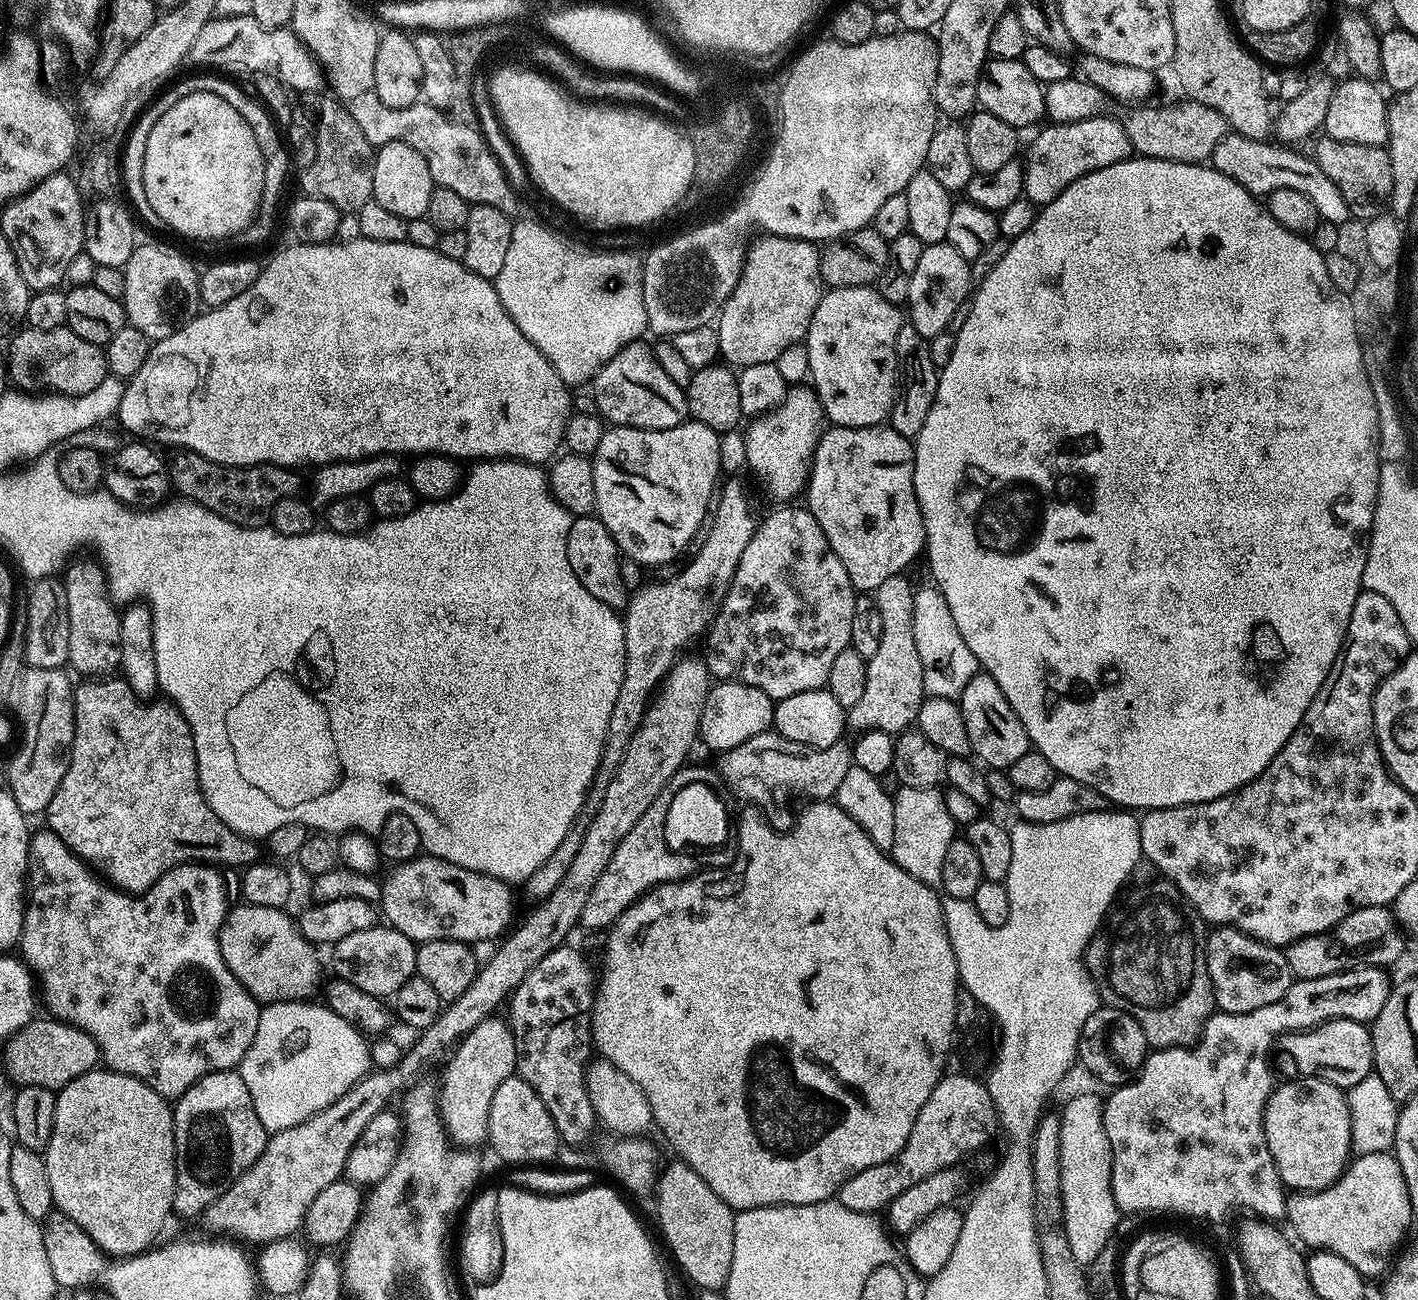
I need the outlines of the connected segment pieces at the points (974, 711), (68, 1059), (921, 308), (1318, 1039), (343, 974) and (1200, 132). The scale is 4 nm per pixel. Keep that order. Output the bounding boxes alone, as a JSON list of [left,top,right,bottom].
[[958,671,1030,770],[4,1018,101,1090],[907,242,973,338],[1278,1020,1373,1089],[333,924,416,998],[1118,98,1230,164]]

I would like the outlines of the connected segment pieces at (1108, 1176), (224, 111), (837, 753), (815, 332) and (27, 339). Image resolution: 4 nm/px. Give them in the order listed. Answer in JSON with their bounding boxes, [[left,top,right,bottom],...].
[[1060,1092,1122,1266],[146,94,266,240],[718,730,854,806],[808,287,904,428],[6,326,110,396]]

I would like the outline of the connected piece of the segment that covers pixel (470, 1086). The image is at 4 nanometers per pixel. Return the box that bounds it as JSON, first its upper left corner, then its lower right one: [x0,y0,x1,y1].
[438,1014,516,1146]

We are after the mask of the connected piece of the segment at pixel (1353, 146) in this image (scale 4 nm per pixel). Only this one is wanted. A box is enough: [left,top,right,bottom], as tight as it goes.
[1314,135,1394,222]

